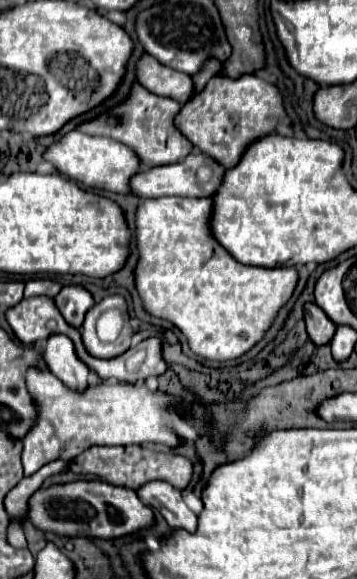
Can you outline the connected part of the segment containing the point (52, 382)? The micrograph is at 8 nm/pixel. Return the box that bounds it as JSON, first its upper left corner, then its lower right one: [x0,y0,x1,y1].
[22,370,182,476]

